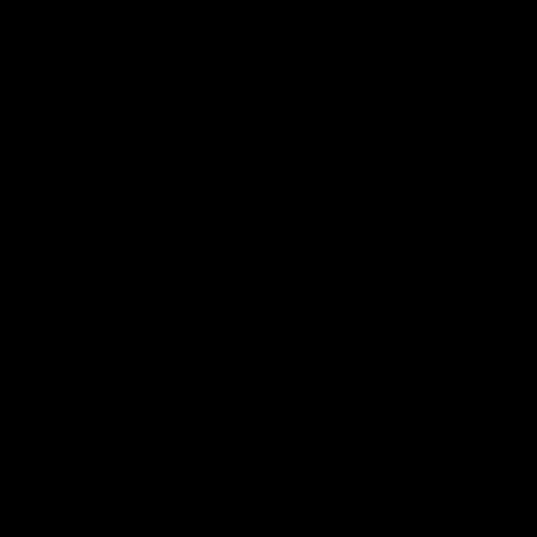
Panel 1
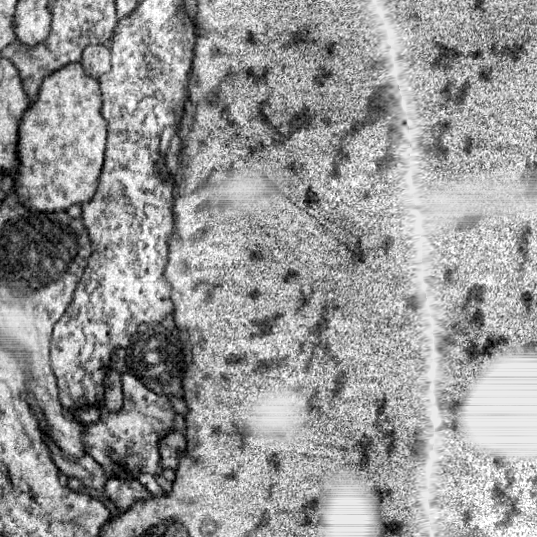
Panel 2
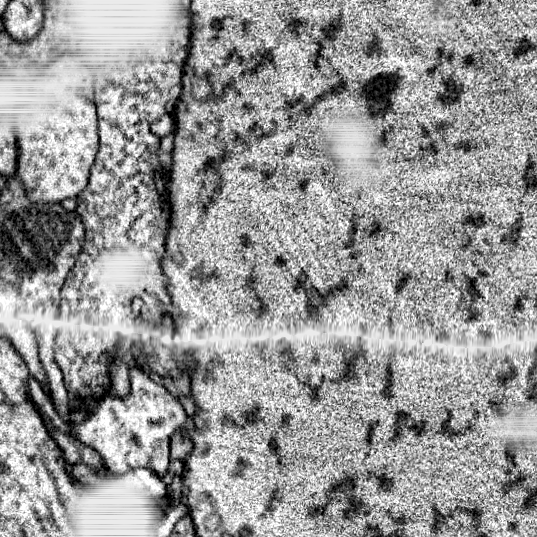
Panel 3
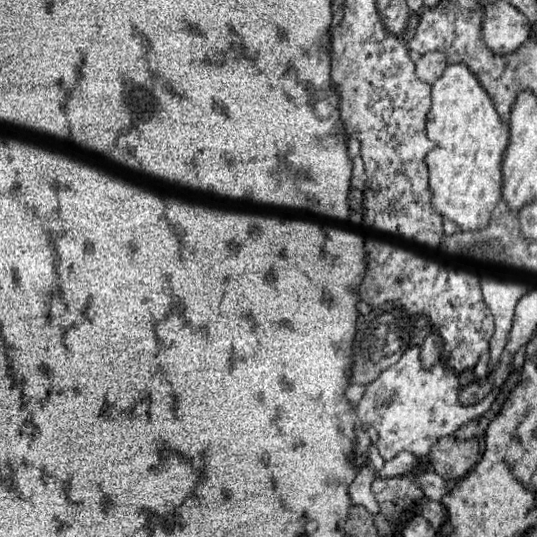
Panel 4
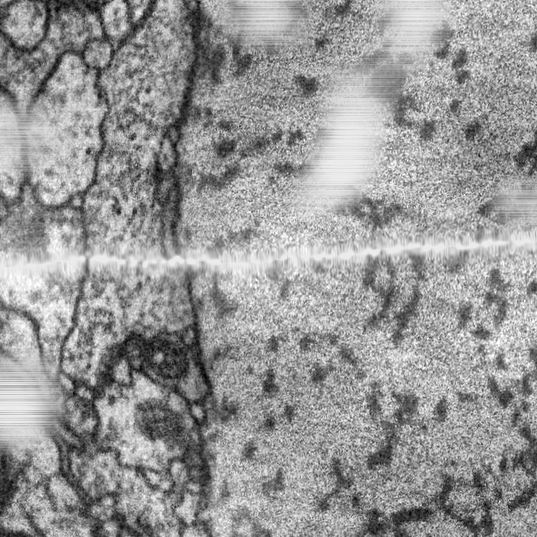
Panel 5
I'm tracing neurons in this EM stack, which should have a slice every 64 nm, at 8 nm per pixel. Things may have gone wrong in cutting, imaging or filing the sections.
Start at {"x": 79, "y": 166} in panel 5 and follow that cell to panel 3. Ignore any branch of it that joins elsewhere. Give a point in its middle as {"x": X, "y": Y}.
{"x": 57, "y": 130}

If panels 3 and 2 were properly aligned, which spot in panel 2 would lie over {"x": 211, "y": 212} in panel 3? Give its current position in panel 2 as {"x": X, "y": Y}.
{"x": 219, "y": 220}

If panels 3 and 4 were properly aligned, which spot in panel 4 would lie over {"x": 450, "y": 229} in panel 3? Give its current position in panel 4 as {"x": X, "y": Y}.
{"x": 86, "y": 201}

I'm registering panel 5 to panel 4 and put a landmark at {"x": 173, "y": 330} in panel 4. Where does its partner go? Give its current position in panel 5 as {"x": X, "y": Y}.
{"x": 376, "y": 349}

